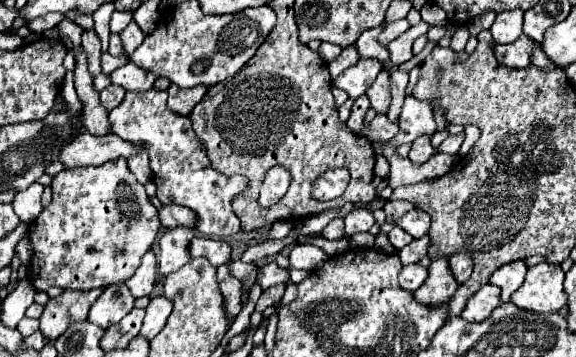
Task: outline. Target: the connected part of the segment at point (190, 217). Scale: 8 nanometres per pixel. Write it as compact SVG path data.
M164 205L160 211L160 223L164 227L188 227L194 231L194 221L198 221L198 217L194 217L194 213L190 213L190 209L180 207L180 205Z

